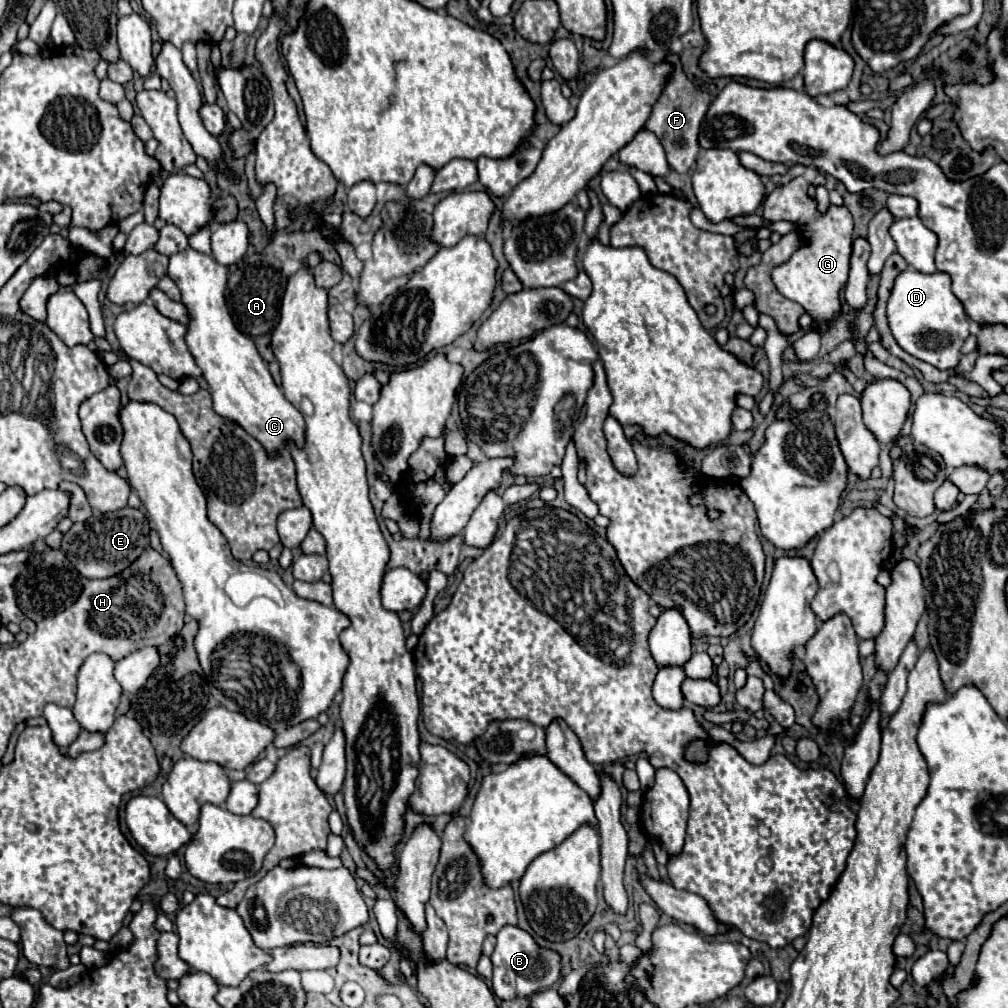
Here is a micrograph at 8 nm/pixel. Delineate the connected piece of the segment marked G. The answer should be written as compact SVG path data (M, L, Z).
M796 176L786 186L778 186L774 192L766 196L764 202L764 220L786 220L792 222L800 234L800 248L790 256L788 262L780 264L772 272L772 280L778 288L778 292L798 302L804 312L812 318L816 324L808 332L802 334L794 342L798 360L812 360L820 350L820 338L822 338L822 324L832 322L842 312L842 290L848 280L848 258L852 252L852 214L848 208L830 204L826 212L818 210L818 200L808 196L808 182L804 176Z

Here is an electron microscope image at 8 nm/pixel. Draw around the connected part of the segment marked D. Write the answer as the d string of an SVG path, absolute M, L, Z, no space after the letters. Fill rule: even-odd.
M906 268L896 276L886 306L888 326L902 350L938 370L954 370L962 358L962 344L970 336L970 318L964 304L952 292L952 278L946 272L924 274Z

